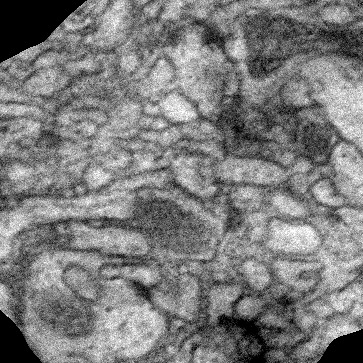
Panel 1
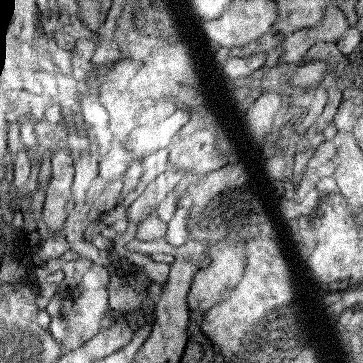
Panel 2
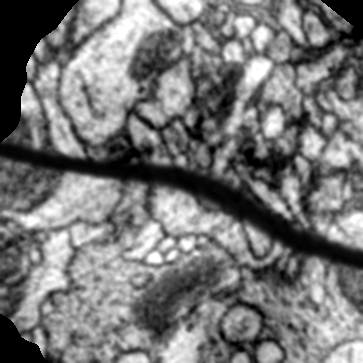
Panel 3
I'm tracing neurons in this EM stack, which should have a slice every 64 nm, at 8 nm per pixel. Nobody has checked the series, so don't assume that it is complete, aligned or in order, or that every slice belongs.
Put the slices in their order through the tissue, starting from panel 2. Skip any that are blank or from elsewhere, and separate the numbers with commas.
2, 1, 3

